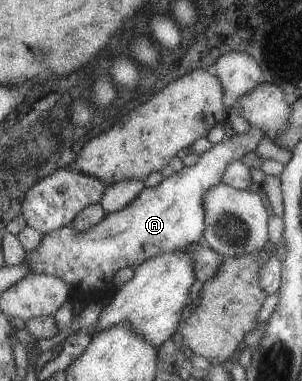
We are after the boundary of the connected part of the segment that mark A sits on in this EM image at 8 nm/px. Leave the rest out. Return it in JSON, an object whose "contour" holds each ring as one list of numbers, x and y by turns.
{"contour":[[252,127,247,134,235,134,229,139,224,137,201,154,197,164,163,178,156,187,145,188,131,205,109,213,95,228,77,232,70,225,45,235,41,246,27,256,33,273,61,278,69,287,79,288,79,292,95,294,97,290,107,288,114,273,121,268,128,266,135,270,143,262,151,261,151,258,165,254,167,250,185,249,204,241,206,194,223,183,223,173,231,162,243,160,247,153,257,150,264,135,263,129]]}

